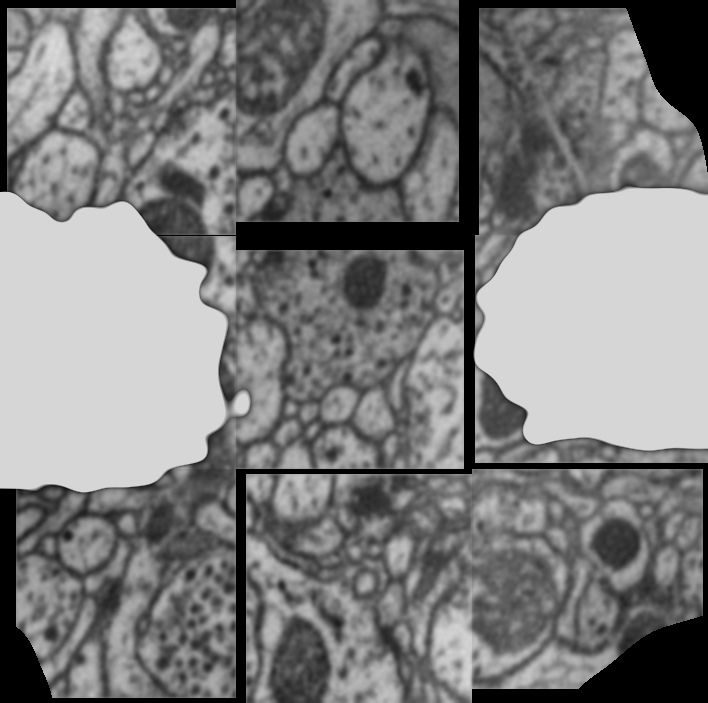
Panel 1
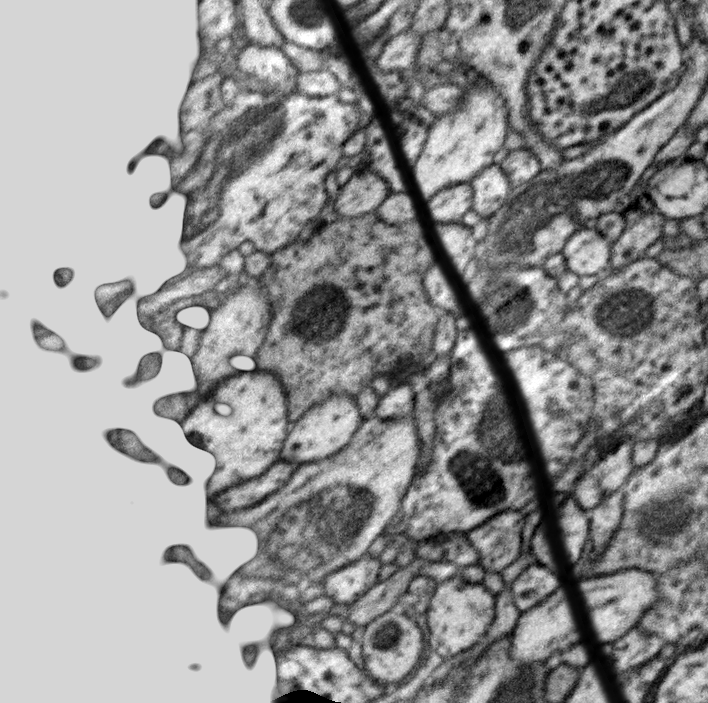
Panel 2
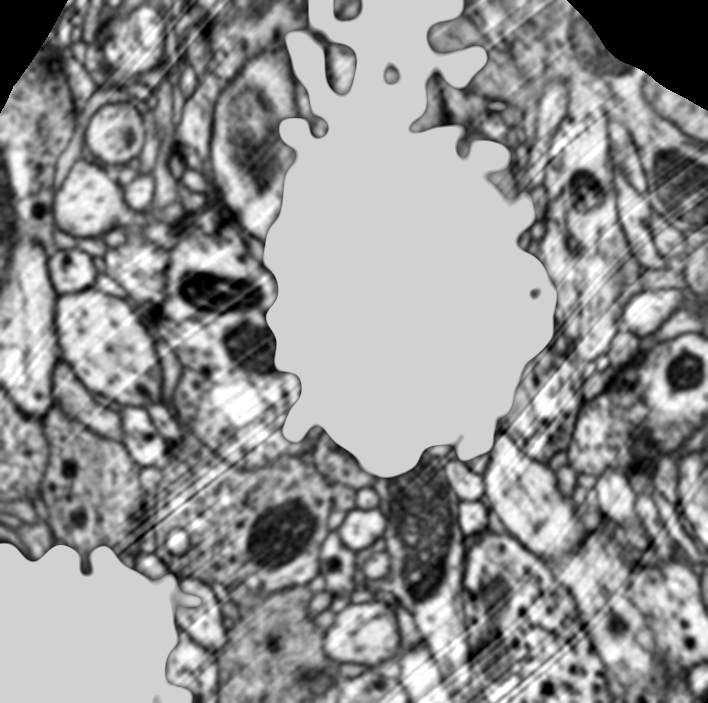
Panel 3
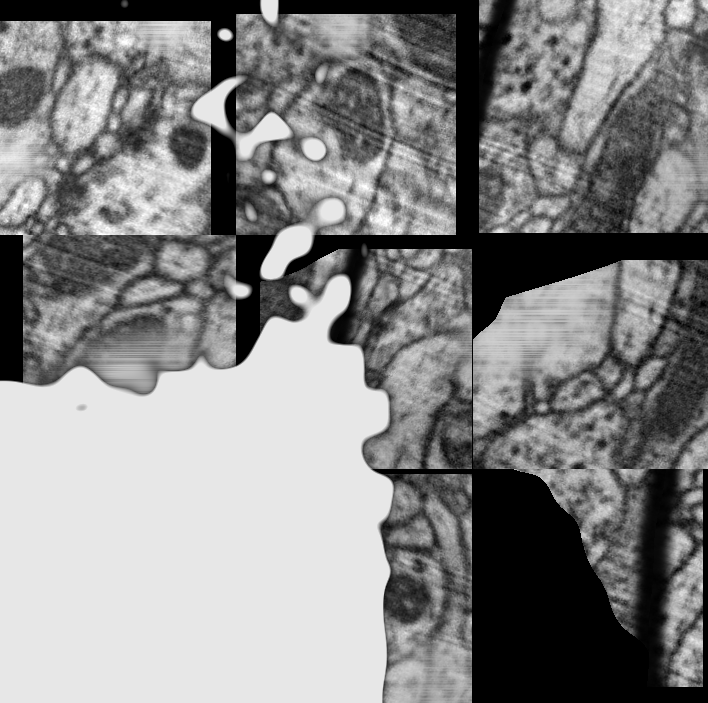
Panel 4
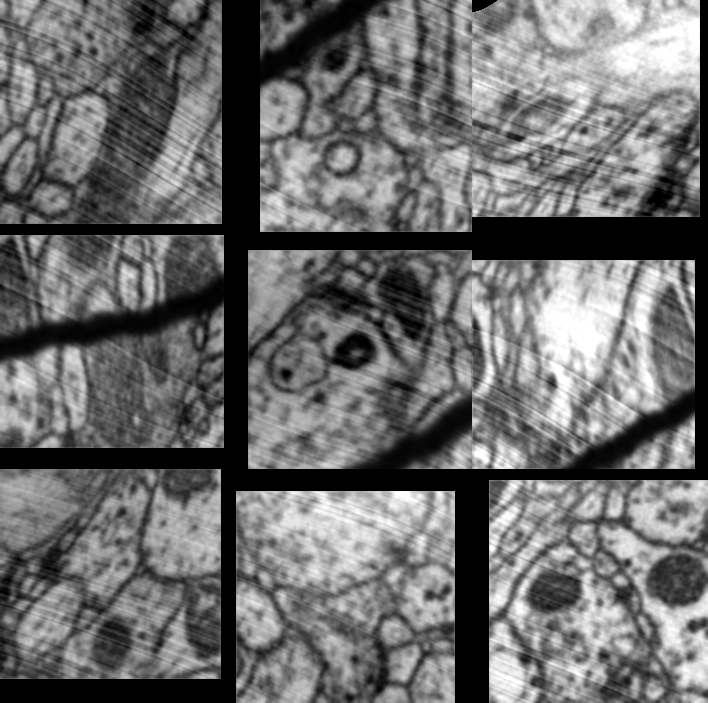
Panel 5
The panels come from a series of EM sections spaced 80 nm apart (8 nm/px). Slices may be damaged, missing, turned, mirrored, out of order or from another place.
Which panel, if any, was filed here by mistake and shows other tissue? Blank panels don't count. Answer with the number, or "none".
none

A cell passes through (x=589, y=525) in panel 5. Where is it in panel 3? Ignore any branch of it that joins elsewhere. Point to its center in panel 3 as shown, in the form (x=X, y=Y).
(x=683, y=319)

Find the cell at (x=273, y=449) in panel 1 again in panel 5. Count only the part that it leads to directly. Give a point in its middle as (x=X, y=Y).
(x=22, y=164)

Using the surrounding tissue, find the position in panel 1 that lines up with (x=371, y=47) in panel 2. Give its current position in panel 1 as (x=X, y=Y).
(x=417, y=563)

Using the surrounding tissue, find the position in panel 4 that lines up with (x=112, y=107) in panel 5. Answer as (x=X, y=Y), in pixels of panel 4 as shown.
(x=660, y=157)

